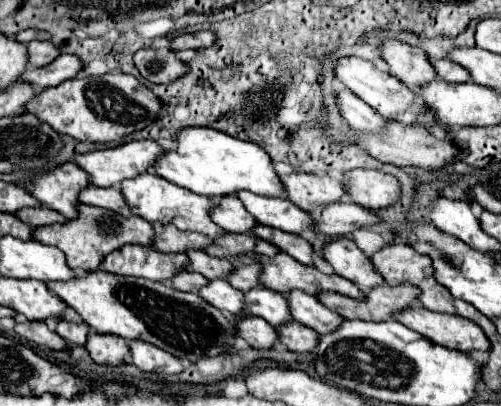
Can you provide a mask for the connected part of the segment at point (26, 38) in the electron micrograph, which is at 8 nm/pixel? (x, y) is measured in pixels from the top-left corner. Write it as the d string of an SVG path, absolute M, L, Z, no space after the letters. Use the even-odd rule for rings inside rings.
M22 30L16 34L16 40L22 44L28 44L30 40L50 40L50 34L40 32L40 30Z

